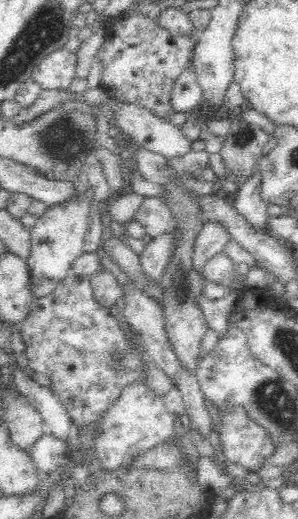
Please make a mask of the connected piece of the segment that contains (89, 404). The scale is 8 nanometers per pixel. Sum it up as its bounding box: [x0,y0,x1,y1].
[21,273,143,423]

